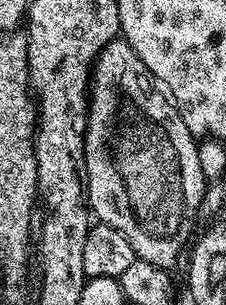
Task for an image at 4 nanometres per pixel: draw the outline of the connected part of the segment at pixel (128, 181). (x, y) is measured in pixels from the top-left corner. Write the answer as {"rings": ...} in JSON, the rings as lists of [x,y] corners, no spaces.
{"rings":[[[123,38],[111,40],[92,66],[88,97],[88,124],[84,128],[84,162],[86,203],[91,215],[101,224],[114,226],[130,242],[136,259],[172,270],[180,251],[193,239],[196,204],[204,200],[206,181],[202,162],[198,162],[197,141],[182,122],[168,92],[152,76],[142,58]]]}

